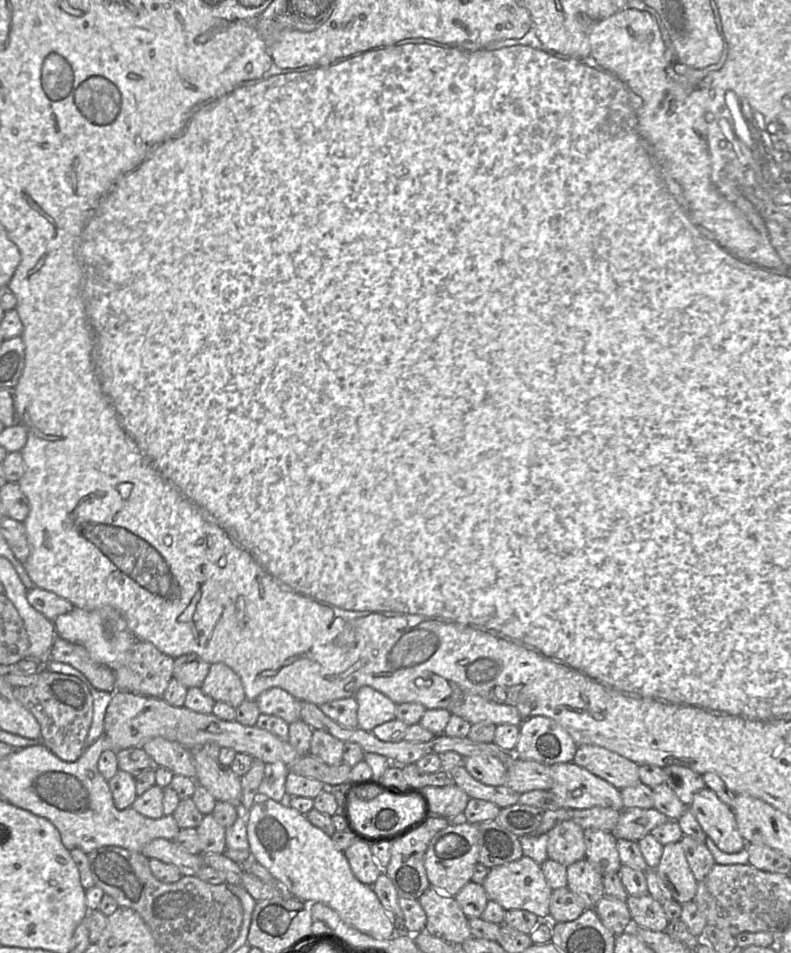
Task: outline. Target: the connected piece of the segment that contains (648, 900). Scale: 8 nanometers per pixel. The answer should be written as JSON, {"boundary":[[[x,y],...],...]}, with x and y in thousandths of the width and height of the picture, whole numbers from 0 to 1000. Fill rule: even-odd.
{"boundary":[[[820,938],[794,940],[791,948],[799,962],[799,972],[828,978],[842,977],[846,967],[837,950]]]}

